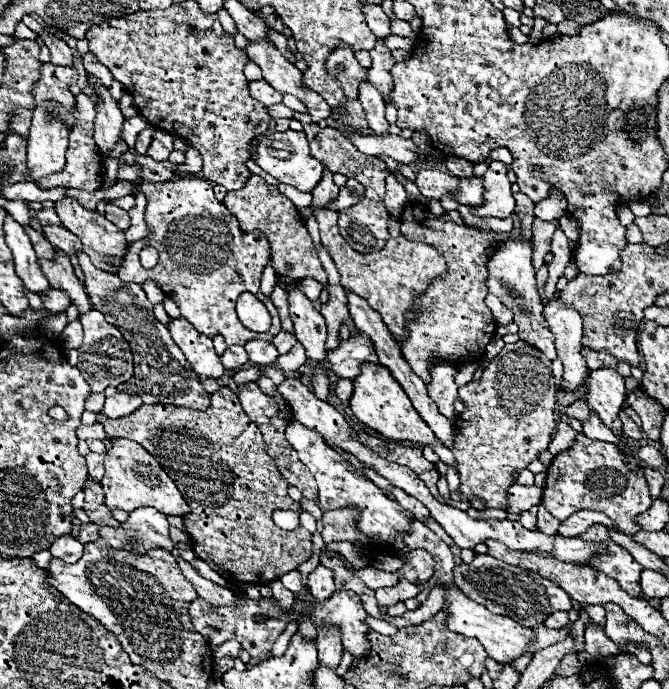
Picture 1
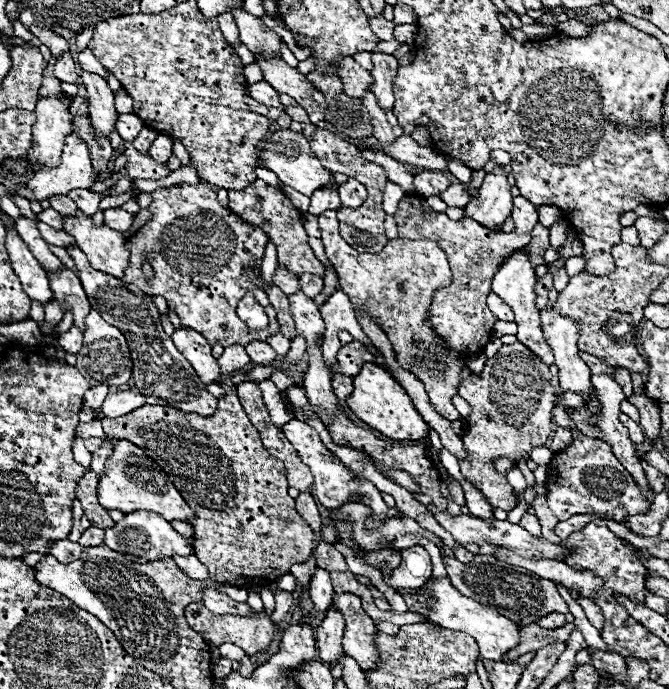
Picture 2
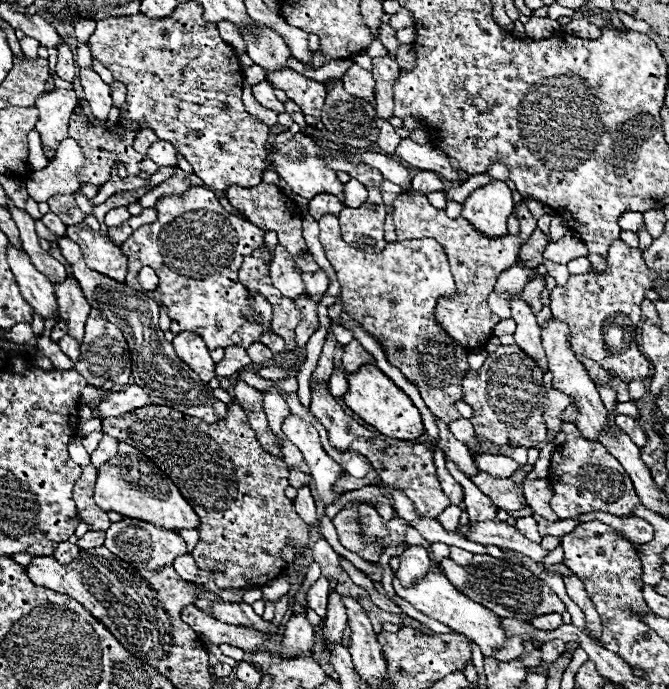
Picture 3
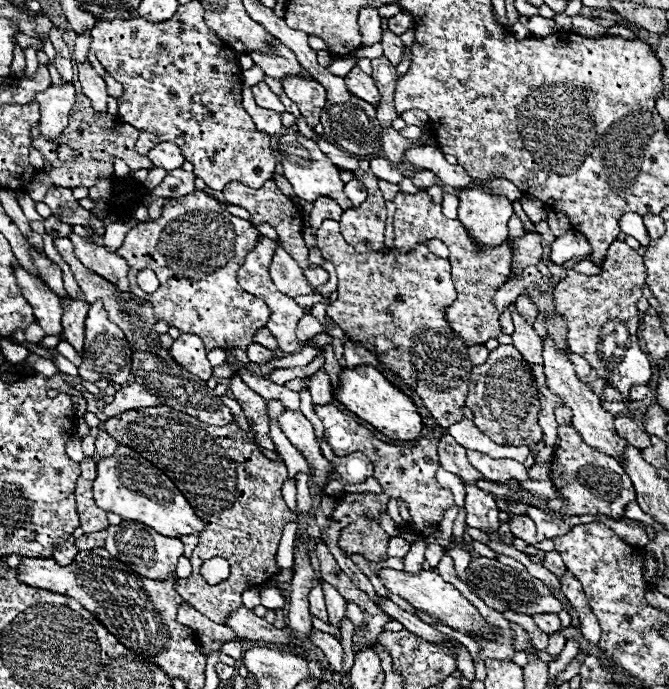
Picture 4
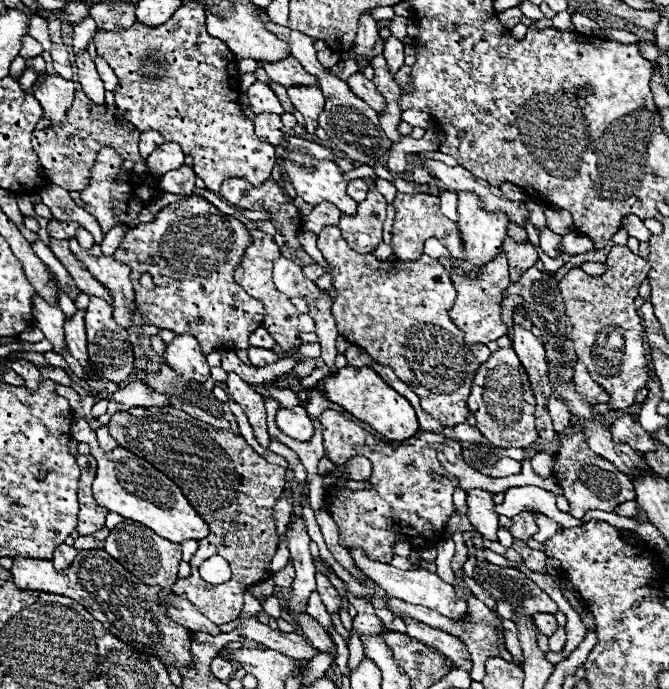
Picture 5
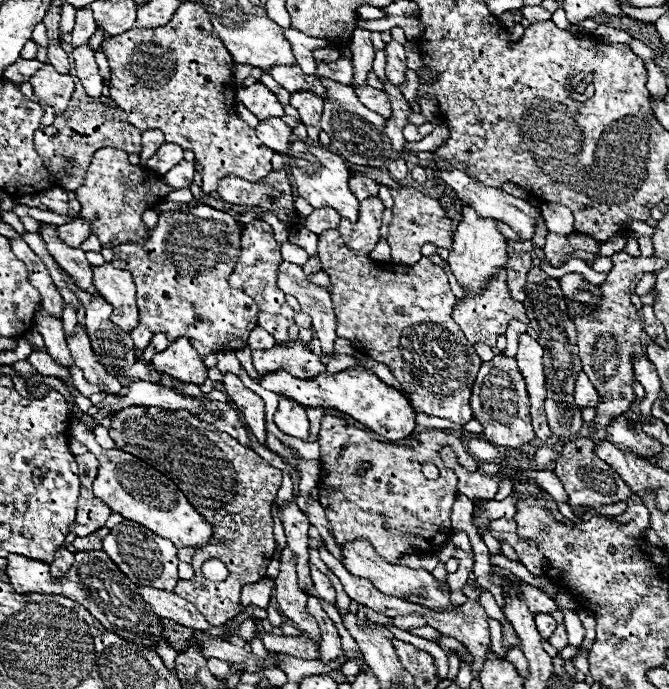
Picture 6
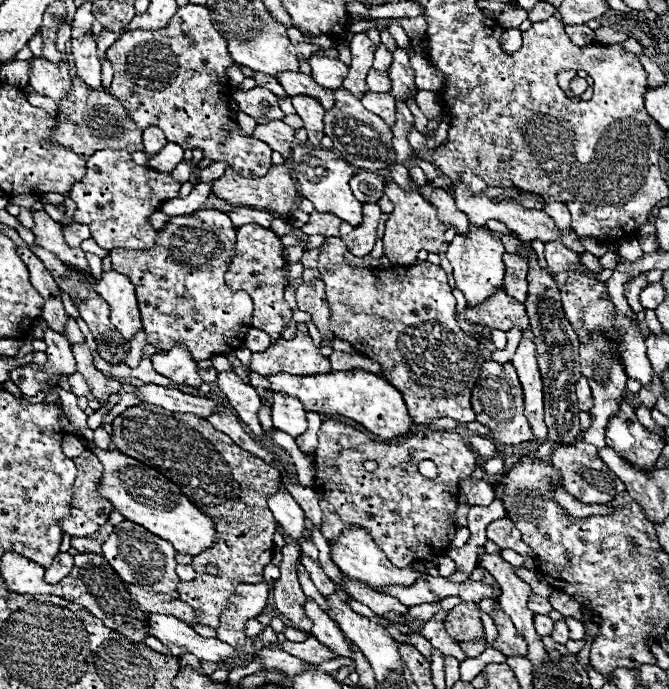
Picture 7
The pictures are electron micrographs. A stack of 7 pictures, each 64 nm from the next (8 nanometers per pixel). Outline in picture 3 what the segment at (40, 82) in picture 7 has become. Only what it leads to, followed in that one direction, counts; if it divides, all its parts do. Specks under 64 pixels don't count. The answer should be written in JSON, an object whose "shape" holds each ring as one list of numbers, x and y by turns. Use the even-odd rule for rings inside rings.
{"shape":[[54,88,52,92,46,92,36,100,36,108,40,112,36,130,40,132,44,156,48,160,56,158,56,148,60,140,68,136,68,120,74,112,76,102,78,98,72,90,60,88]]}

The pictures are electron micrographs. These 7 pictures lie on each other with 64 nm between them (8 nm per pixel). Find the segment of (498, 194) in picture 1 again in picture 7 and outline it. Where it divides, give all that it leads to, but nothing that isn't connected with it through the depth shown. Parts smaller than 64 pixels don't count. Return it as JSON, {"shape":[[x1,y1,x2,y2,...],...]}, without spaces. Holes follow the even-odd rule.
{"shape":[[468,226,468,234,456,234,454,240,450,242,450,248,446,252,452,268,454,268,454,282,456,288,460,288,468,300,470,306,482,304,484,298,492,296,492,292,496,292,498,286,502,286,504,280,504,262,502,262,502,254,504,254,504,244,500,242,500,238,492,236,490,230,486,226]]}

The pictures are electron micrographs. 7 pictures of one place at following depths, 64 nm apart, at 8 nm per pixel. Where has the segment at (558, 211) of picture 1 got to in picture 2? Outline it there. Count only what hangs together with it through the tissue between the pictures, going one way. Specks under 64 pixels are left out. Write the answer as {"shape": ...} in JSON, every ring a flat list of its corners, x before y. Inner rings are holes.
{"shape":[[544,204,544,206,538,208,538,220,540,220,542,226,552,226,552,224,556,224,560,216,562,216,560,208,556,208,556,206,552,206,552,204]]}

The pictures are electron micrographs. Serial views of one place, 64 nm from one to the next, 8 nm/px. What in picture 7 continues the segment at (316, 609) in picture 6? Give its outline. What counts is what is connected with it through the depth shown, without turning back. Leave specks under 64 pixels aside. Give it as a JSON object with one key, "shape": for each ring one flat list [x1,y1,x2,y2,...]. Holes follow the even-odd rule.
{"shape":[[308,598,306,604,304,604,304,610,308,614,308,618,312,618,314,622,314,628,312,628,312,636,316,636,330,652,334,652,336,656,344,656,344,658,350,658,352,652,350,652,350,646,346,642,346,638,342,636,342,630,336,626,336,622,312,600]]}

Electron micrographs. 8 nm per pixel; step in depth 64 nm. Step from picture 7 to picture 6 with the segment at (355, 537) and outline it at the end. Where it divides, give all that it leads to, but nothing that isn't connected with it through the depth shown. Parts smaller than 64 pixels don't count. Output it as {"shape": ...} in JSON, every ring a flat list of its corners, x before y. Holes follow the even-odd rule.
{"shape":[[366,540,348,542,348,544,342,546,342,552,344,552,342,564,350,570,350,574,360,576,360,578,368,578,384,594,390,594,390,596,396,596,396,598,402,598,402,600,408,600,408,602,414,602,414,604,422,604,422,606,428,606,428,608,438,608,442,612,452,612,452,610,458,608,450,602,450,592,440,588,440,582,430,572,426,572,422,568,414,570,414,568,398,566,398,564,388,564,386,560,376,556,372,544,366,542]]}

